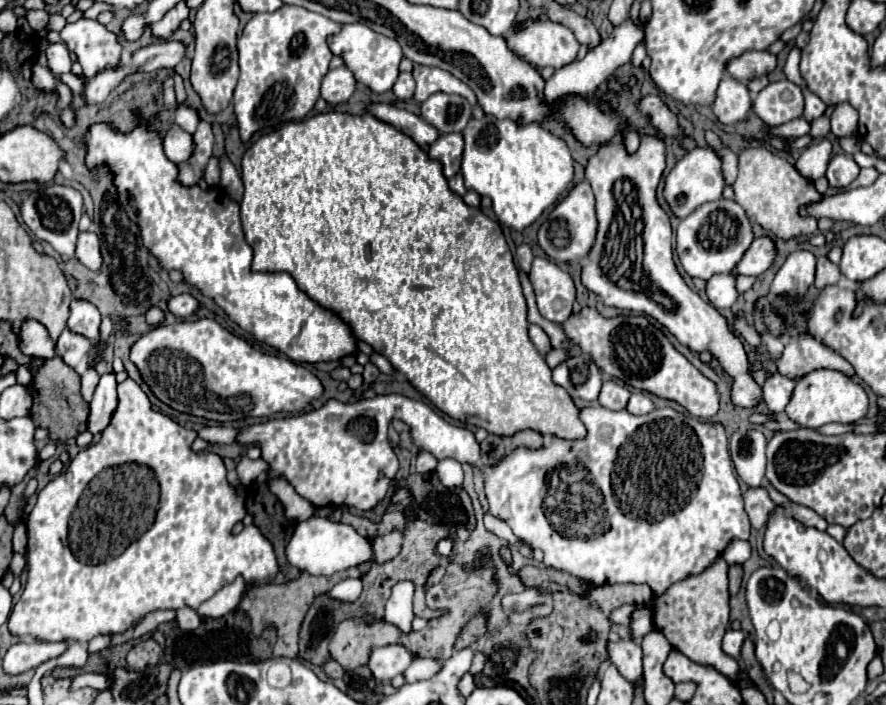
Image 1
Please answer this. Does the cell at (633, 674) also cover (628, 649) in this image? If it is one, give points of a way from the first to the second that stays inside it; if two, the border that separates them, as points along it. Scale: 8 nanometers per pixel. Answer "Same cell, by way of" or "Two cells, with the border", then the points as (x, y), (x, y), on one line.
Same cell, by way of (635, 656)

